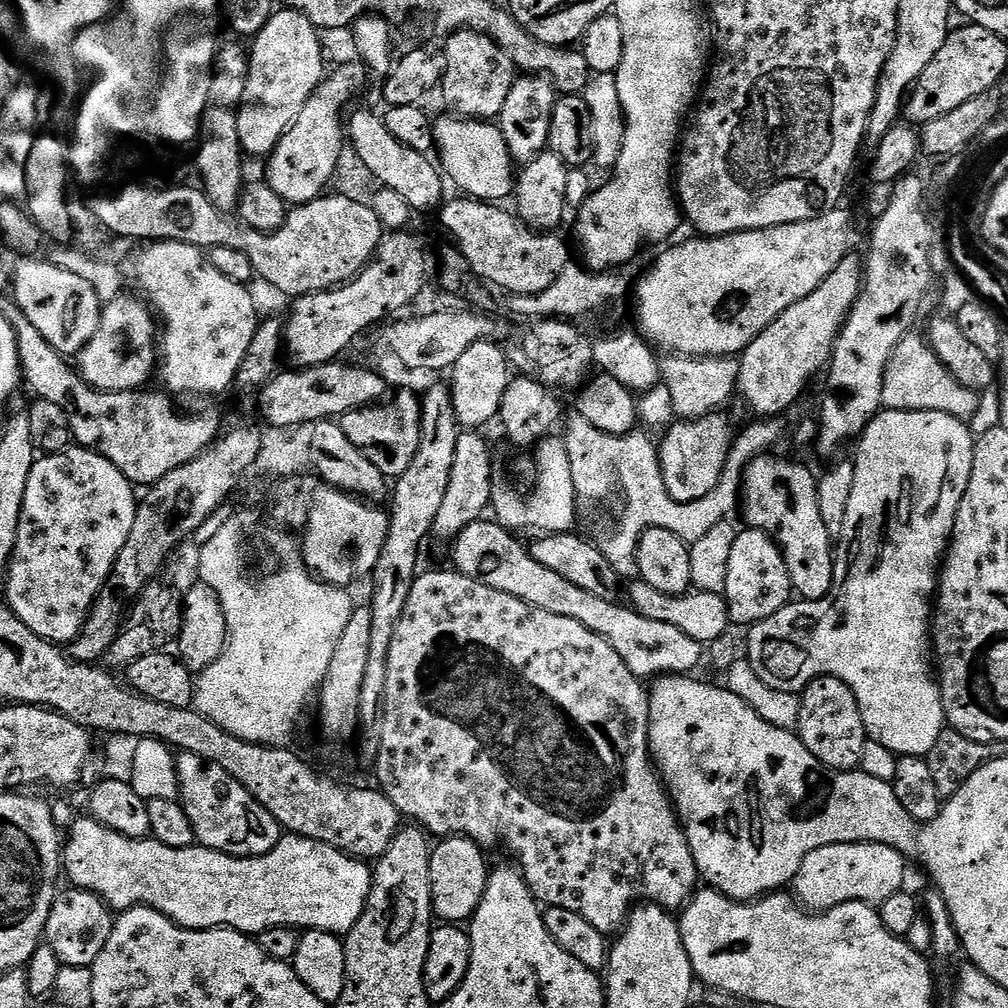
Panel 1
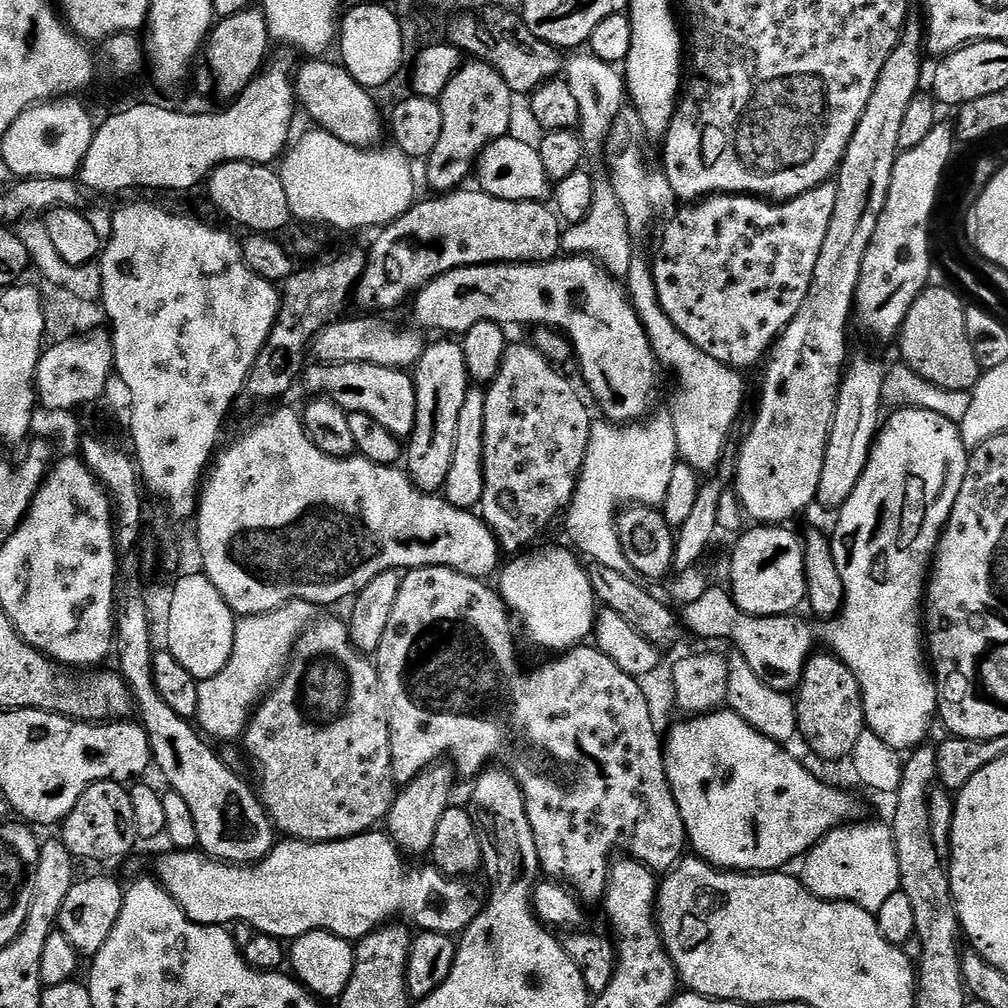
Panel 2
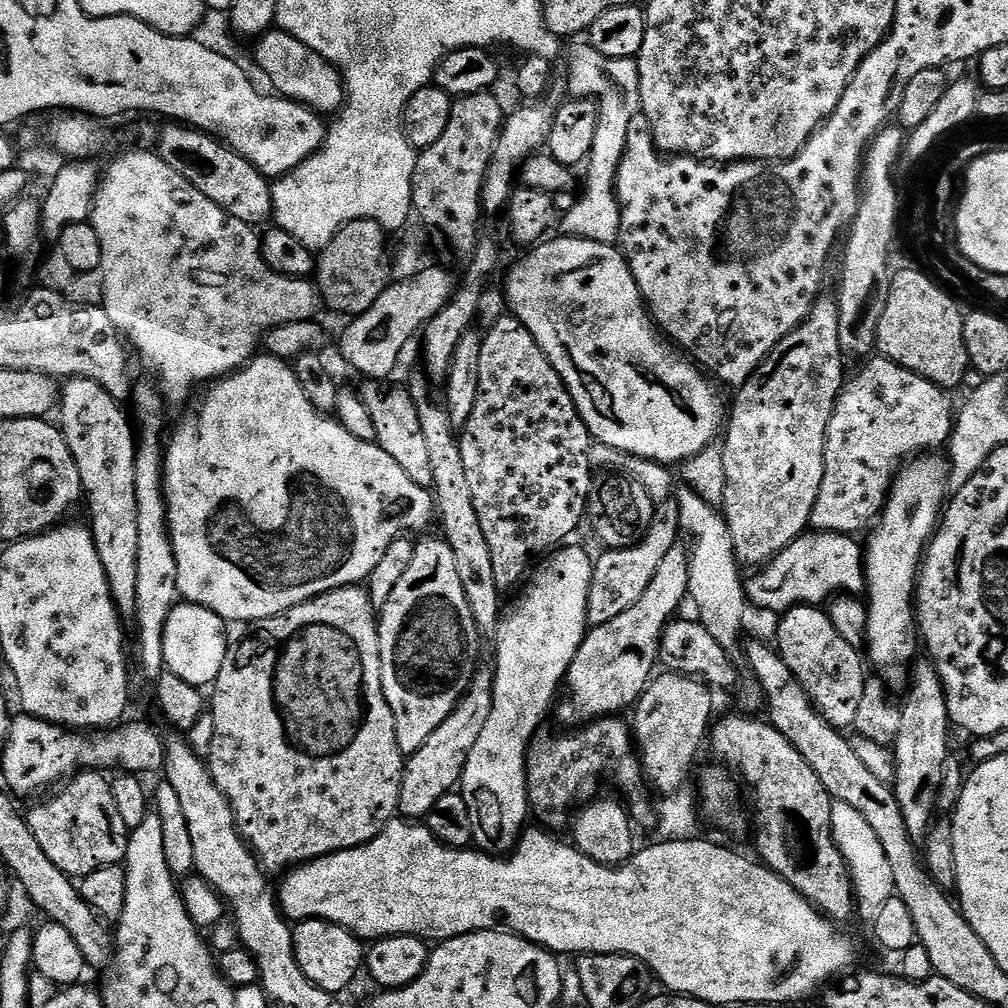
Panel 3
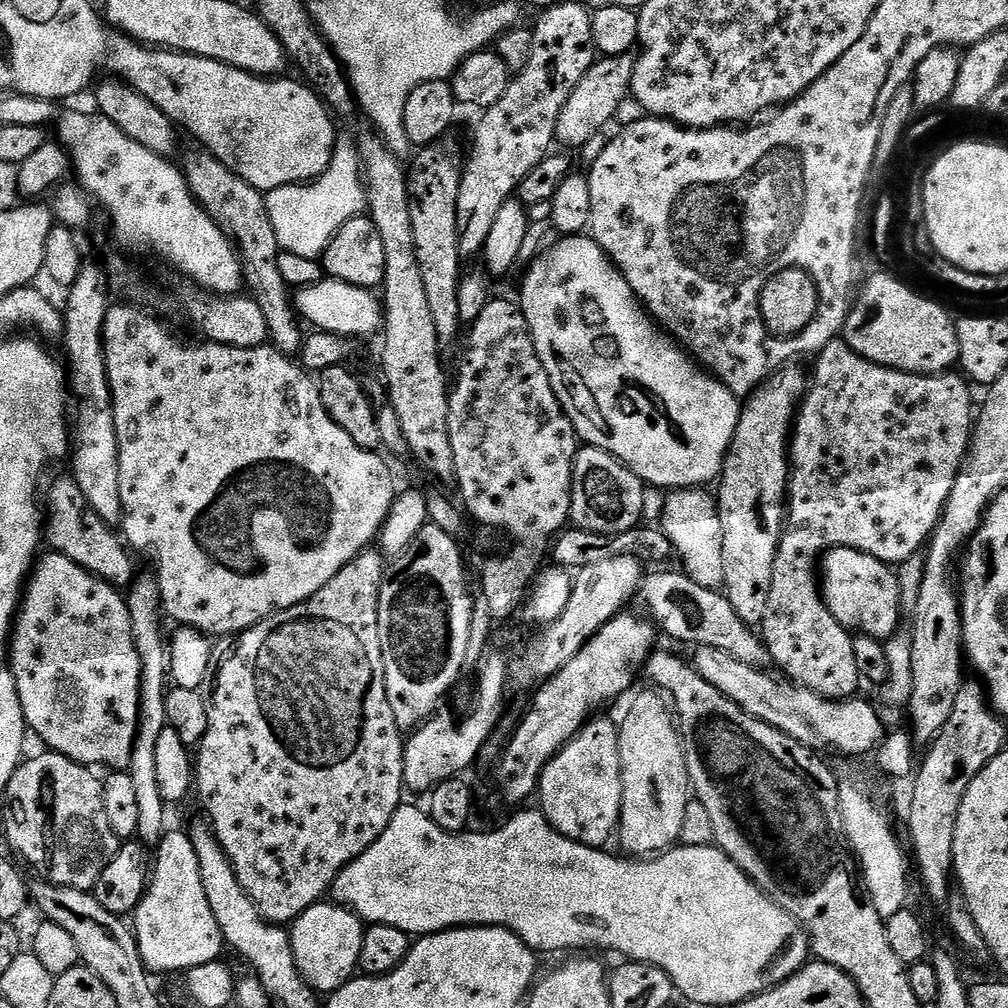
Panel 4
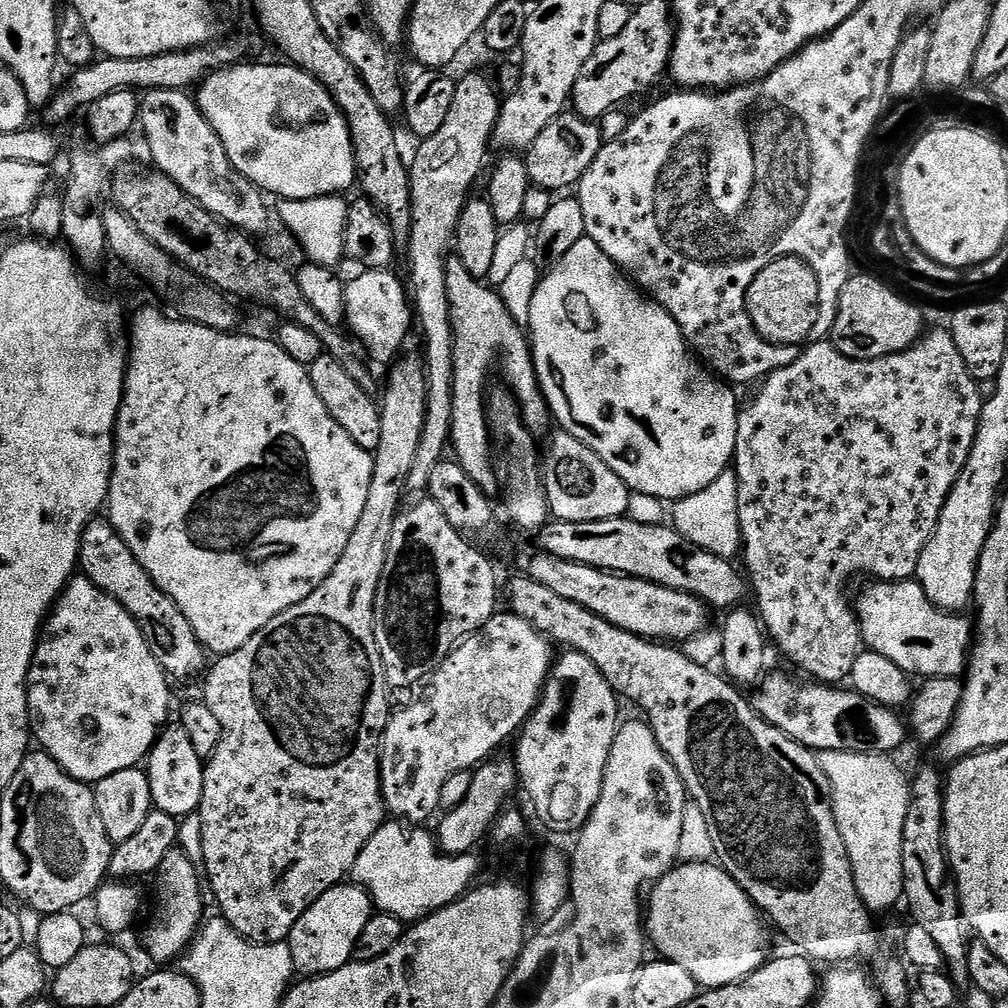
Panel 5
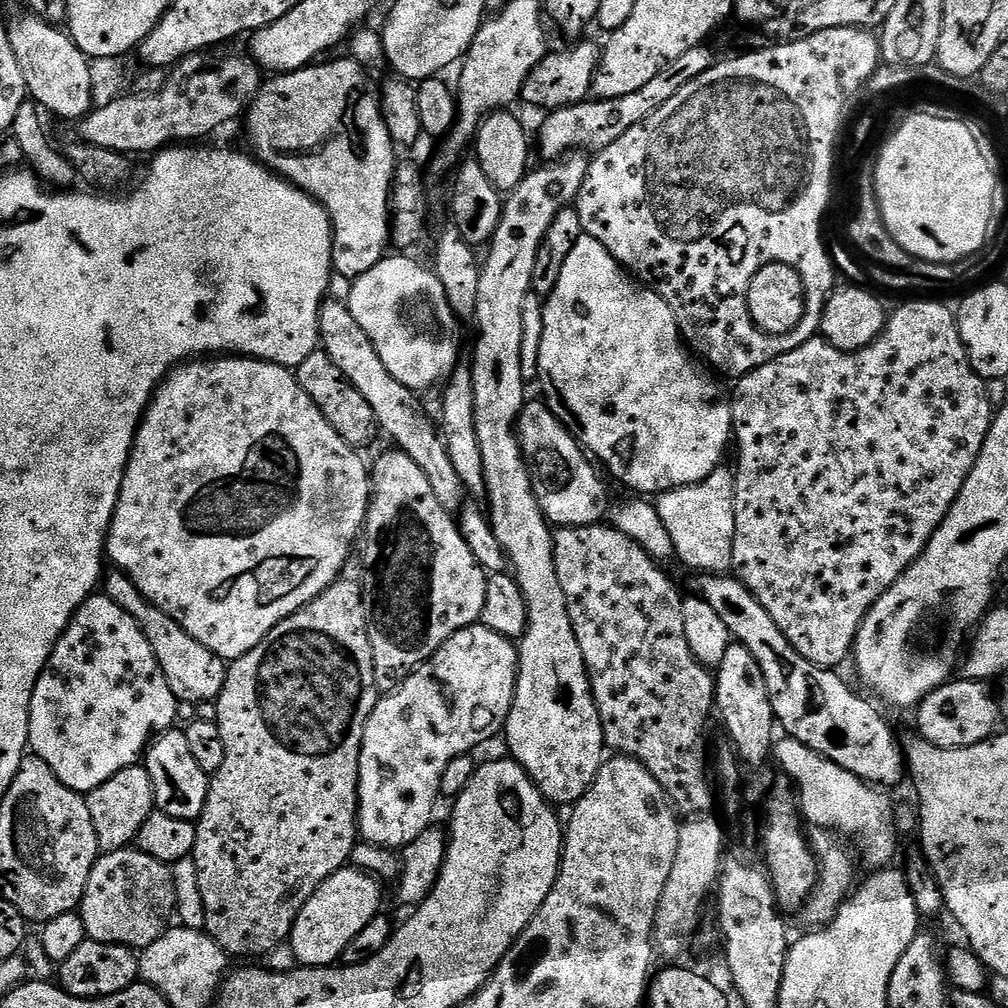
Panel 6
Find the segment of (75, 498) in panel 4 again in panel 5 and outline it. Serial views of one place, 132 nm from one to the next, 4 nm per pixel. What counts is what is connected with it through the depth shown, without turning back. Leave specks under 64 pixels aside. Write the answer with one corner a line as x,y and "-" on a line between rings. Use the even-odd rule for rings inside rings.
97,518
88,523
80,543
79,567
83,575
98,586
98,590
110,594
110,598
117,600
126,614
138,622
138,630
142,630
142,638
146,638
146,646
150,646
150,654
158,658
158,666
162,666
168,677
173,681
188,682
193,679
191,676
199,677
205,671
206,649
194,634
190,622
186,622
186,614
182,614
182,610
178,610
172,599
153,582
150,574
146,574
142,562
138,562
130,546
122,542
111,520

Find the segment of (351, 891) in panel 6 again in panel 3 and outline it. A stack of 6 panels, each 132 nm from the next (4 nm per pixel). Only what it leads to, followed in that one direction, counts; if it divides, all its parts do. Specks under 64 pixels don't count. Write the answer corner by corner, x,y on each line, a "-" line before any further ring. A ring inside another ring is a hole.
302,920
293,927
294,954
302,974
314,982
316,988
327,992
344,994
356,975
361,975
366,964
366,948
360,937
350,930
325,920

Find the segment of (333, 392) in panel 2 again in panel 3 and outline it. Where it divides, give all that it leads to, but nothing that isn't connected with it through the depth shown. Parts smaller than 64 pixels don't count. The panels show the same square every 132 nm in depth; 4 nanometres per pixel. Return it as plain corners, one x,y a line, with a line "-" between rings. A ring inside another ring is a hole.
382,380
363,381
358,391
362,402
366,402
366,410
370,410
370,418
374,418
374,430
376,431
375,443
380,445
402,470
406,470
408,477
418,486
431,489
434,482
433,467
430,466
430,455
426,446
426,437
422,434
422,422
418,422
418,410
412,400
411,391
407,387
399,388
393,382

